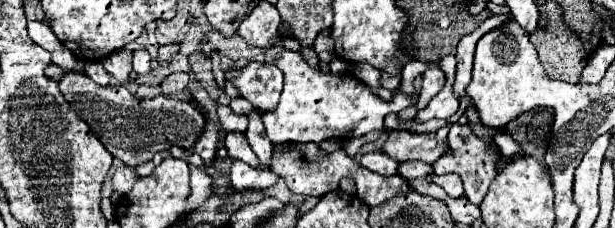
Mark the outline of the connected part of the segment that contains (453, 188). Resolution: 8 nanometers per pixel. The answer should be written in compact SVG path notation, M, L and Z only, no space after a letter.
M449 173L449 175L441 175L441 177L433 177L433 181L445 189L445 193L449 197L463 197L463 183L457 175Z

